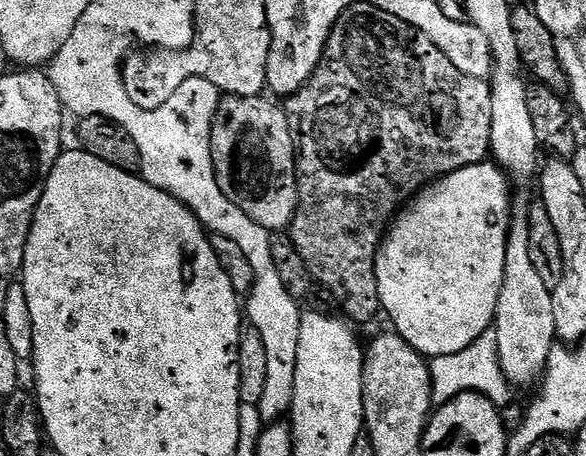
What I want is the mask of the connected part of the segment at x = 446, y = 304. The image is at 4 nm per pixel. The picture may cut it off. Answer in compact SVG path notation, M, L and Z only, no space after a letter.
M485 162L483 164L475 164L474 166L466 166L462 170L452 172L449 176L443 177L431 184L427 188L416 193L411 200L403 205L402 211L393 219L378 251L376 251L376 277L378 278L378 294L380 295L380 307L383 315L389 316L392 319L391 327L394 329L396 335L400 336L410 346L414 346L414 350L418 350L421 356L431 358L434 356L449 356L450 354L458 354L458 350L466 350L466 346L470 346L470 342L474 342L478 338L482 338L493 327L496 319L496 307L498 306L498 294L502 290L502 274L506 270L506 242L508 241L508 224L512 221L512 210L514 201L512 196L508 193L508 184L510 185L509 177L506 175L503 168L497 166L492 162Z

